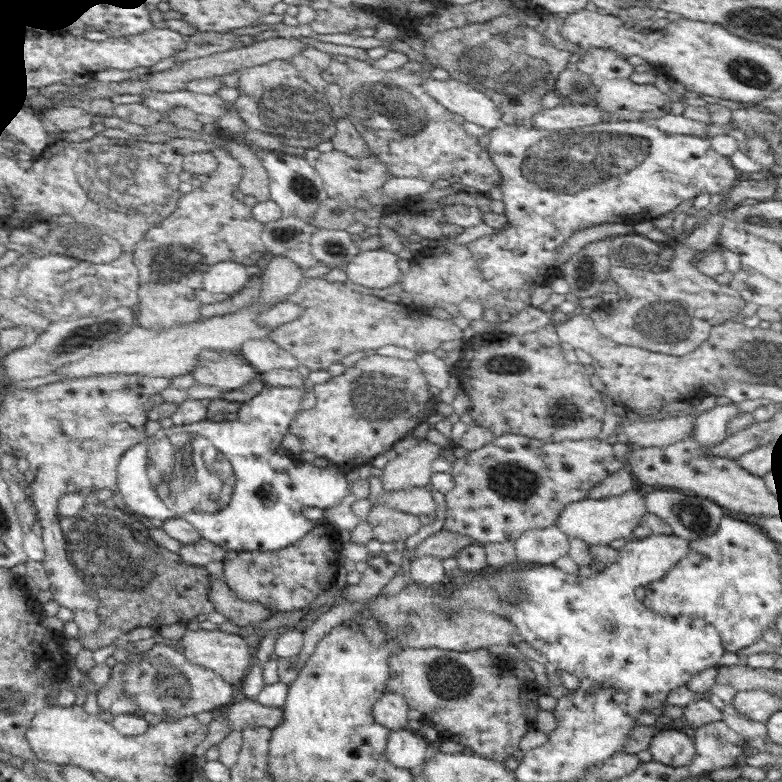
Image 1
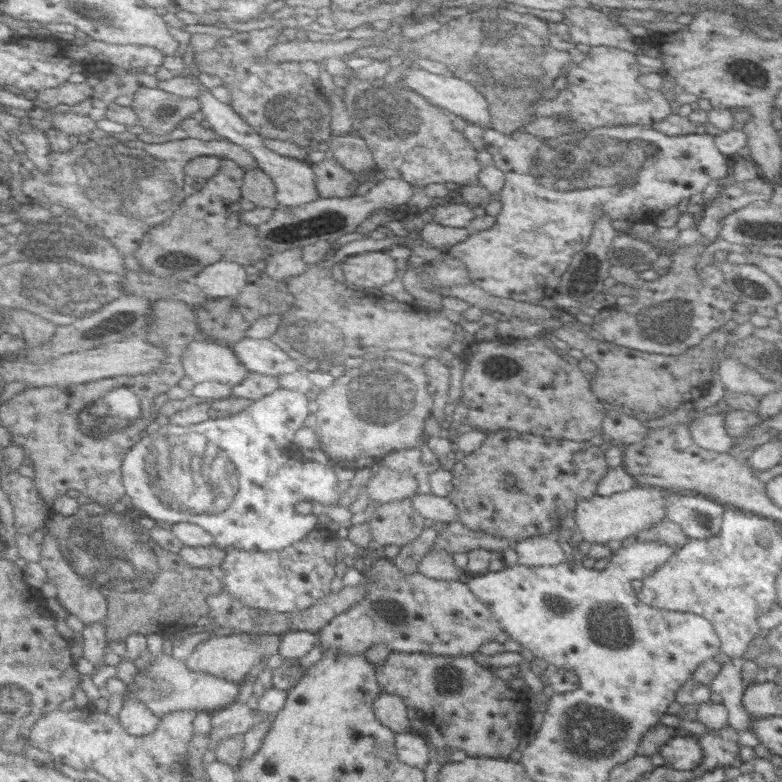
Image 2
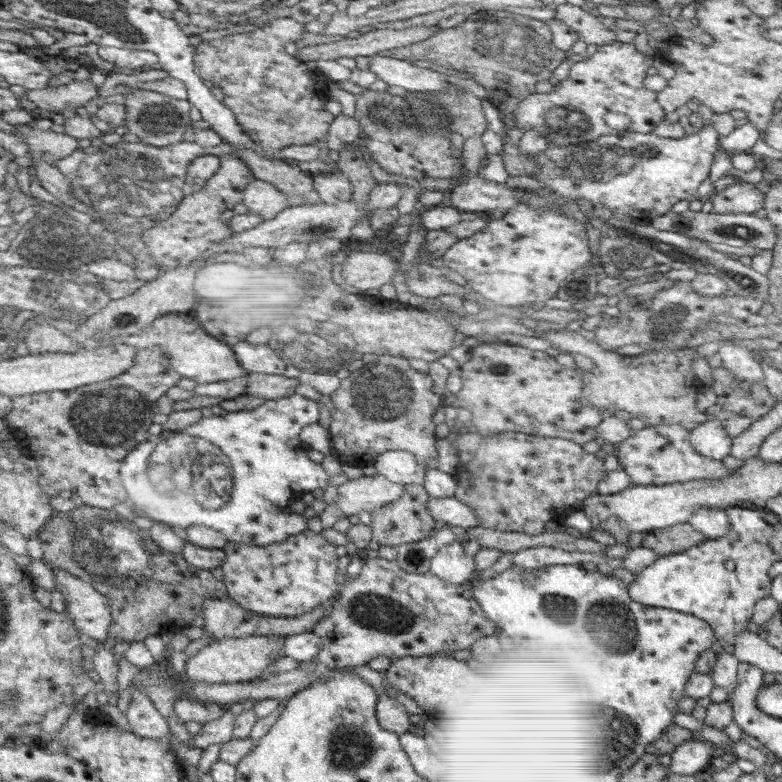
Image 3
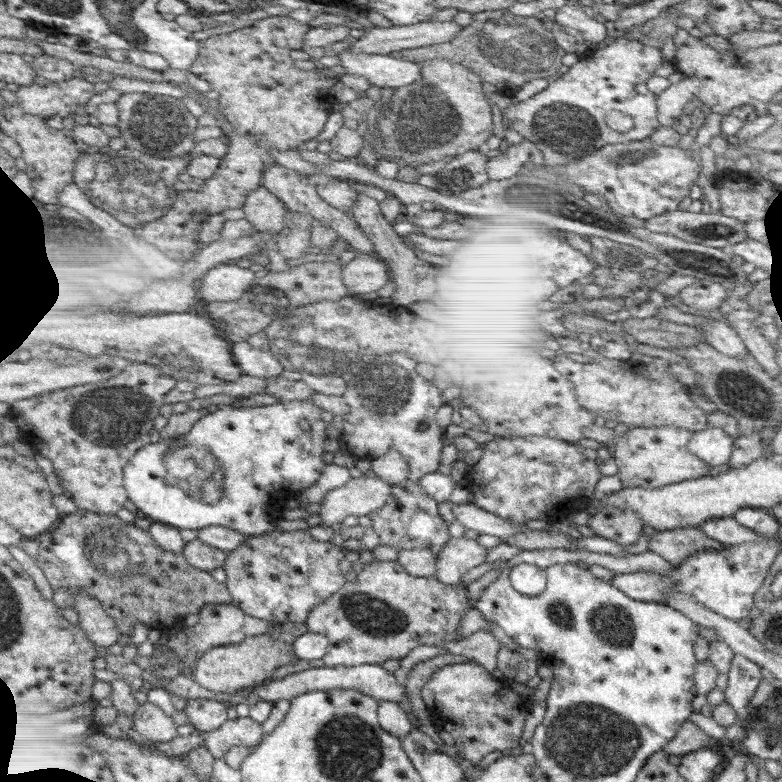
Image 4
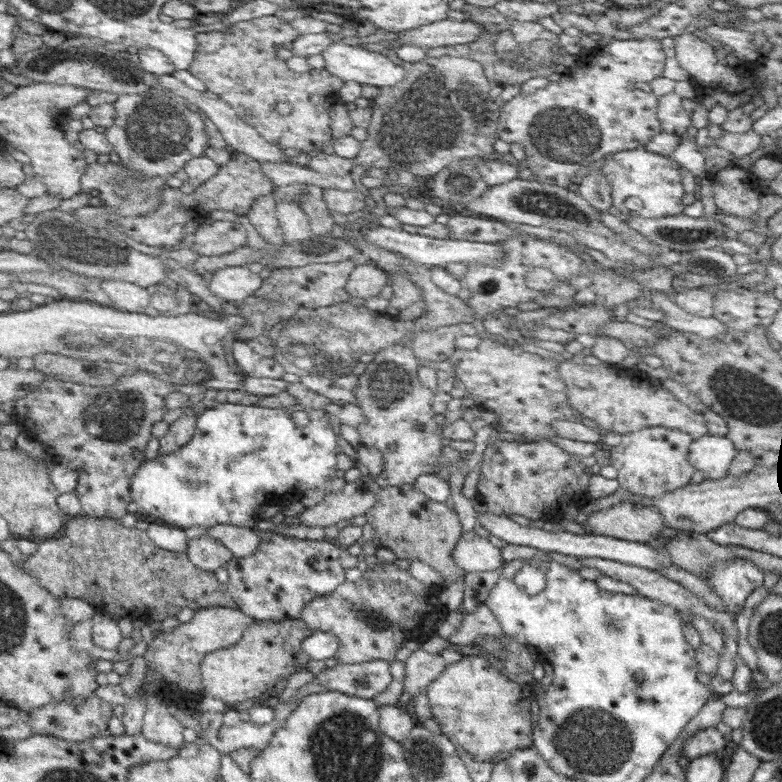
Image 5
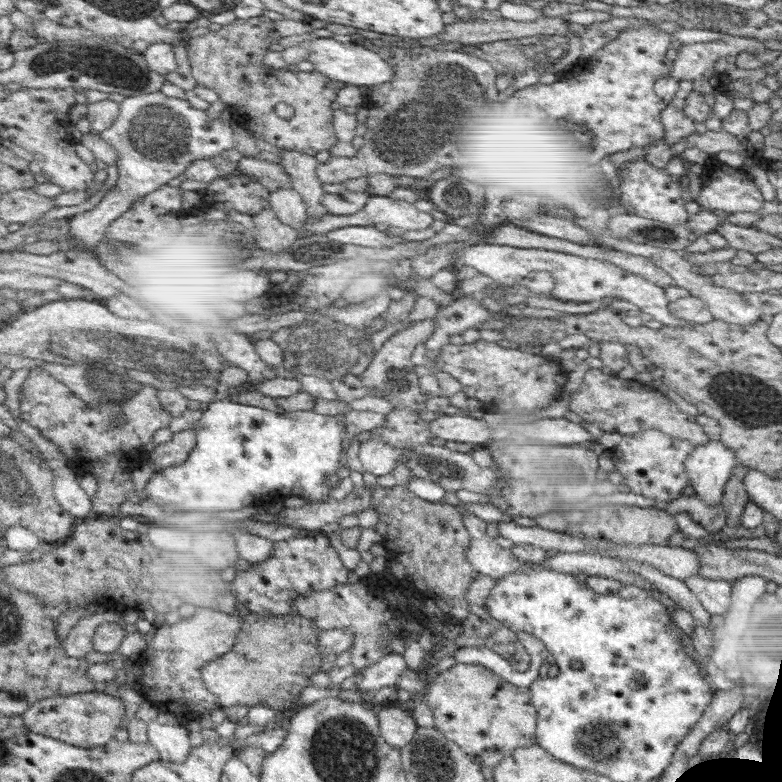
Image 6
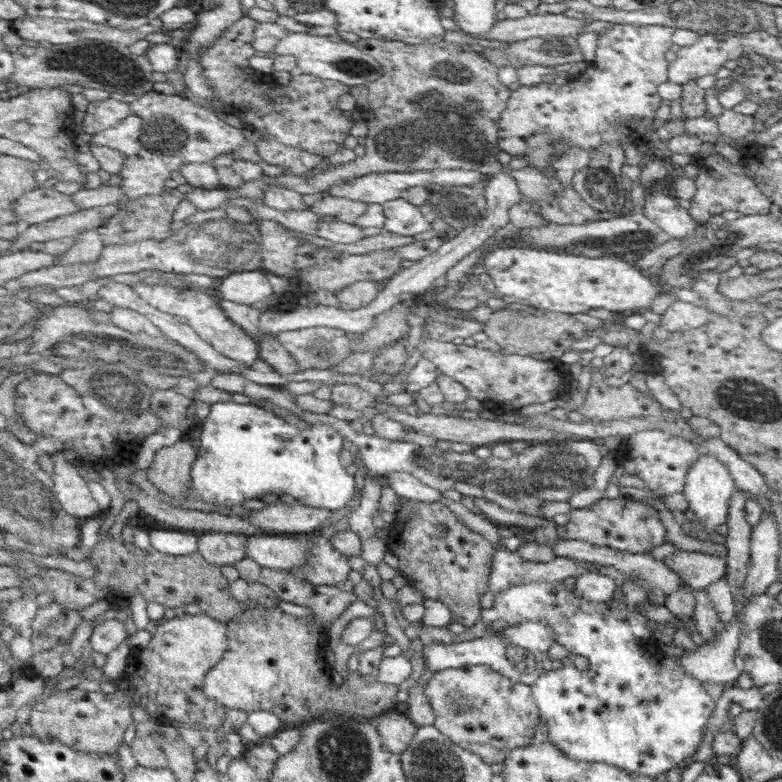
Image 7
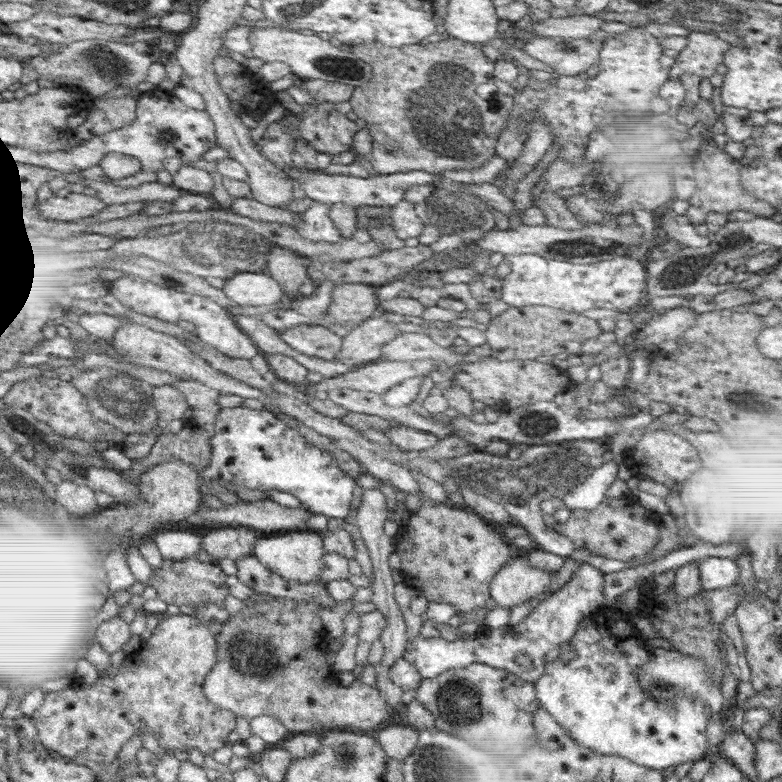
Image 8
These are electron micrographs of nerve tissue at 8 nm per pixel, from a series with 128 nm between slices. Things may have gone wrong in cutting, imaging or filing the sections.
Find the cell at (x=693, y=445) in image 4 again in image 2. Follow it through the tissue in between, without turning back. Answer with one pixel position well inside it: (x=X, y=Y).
(x=710, y=431)

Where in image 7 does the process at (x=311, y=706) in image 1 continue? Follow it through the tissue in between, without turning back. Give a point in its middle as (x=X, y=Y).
(x=340, y=781)

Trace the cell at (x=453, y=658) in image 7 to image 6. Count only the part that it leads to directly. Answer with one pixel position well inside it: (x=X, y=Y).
(x=473, y=656)

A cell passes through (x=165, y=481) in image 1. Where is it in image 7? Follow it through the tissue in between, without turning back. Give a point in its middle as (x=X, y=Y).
(x=245, y=451)

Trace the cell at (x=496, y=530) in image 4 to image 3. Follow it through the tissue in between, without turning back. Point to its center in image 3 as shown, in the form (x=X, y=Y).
(x=450, y=510)

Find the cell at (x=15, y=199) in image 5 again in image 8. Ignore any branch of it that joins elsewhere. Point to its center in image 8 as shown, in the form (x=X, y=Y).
(x=64, y=207)

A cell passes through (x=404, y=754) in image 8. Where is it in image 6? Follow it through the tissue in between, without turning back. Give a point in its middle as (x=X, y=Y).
(x=399, y=727)

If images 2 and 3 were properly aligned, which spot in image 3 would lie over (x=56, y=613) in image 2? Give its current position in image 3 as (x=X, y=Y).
(x=56, y=613)

